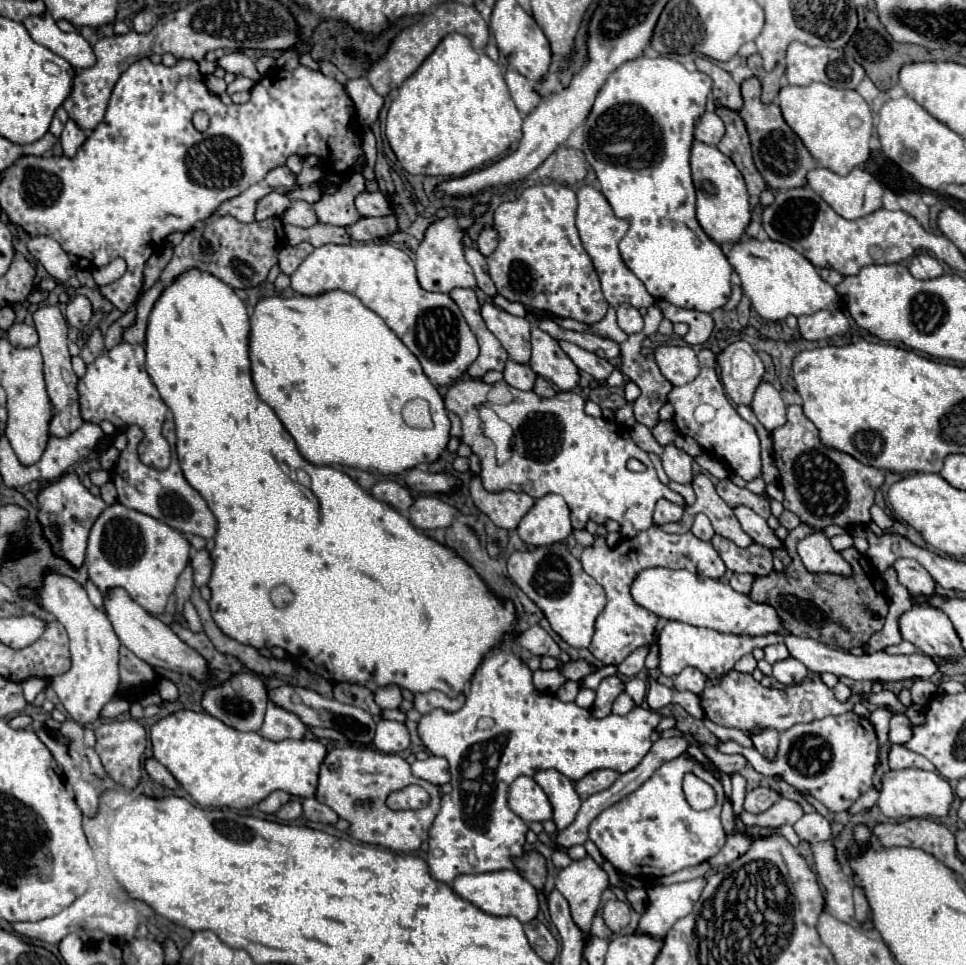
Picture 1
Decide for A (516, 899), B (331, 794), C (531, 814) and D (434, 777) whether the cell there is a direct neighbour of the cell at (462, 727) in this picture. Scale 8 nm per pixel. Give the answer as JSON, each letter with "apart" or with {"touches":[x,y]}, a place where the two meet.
{"A":{"touches":[480,873]},"B":{"touches":[434,818]},"C":{"touches":[506,798]},"D":{"touches":[446,761]}}

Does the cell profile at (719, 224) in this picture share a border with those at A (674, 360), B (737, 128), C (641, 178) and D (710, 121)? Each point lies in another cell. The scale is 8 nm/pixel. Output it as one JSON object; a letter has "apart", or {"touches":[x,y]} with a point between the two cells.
{"A":"apart","B":{"touches":[740,173]},"C":{"touches":[695,198]},"D":{"touches":[704,142]}}

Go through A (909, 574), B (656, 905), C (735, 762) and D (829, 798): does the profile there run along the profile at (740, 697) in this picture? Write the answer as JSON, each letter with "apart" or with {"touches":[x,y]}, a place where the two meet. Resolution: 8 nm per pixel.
{"A":"apart","B":"apart","C":"apart","D":{"touches":[815,719]}}

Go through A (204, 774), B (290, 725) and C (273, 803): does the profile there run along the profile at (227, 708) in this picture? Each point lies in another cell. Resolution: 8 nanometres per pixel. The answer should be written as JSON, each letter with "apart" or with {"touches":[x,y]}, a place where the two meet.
{"A":{"touches":[228,725]},"B":{"touches":[264,715]},"C":"apart"}

